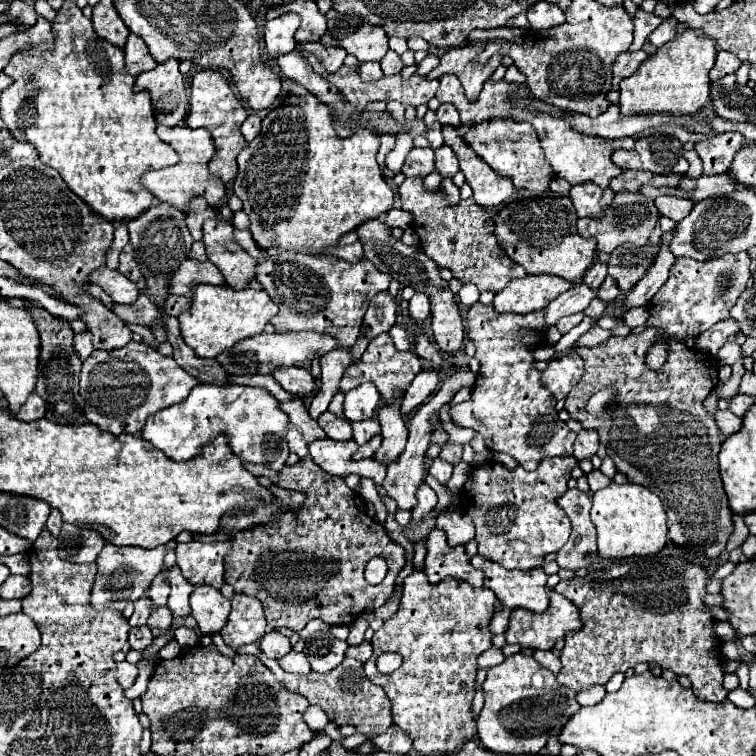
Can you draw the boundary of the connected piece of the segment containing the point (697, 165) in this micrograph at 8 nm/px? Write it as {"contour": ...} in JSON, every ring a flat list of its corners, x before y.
{"contour":[[687,151,687,159,689,159,689,171,685,173,685,177,691,177,691,179,699,177,703,173,701,171,701,159,699,159,699,155,695,151]]}

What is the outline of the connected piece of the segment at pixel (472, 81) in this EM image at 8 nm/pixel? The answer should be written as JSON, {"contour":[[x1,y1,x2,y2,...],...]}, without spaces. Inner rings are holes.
{"contour":[[477,41,473,47,463,45,463,47,453,47,449,49,443,57,441,63,427,75,427,79,439,79,443,75,455,75,465,91,465,97,469,101,477,101,477,95,481,93,481,87,485,79,493,75,493,71,501,65,501,57,491,57,487,65,479,65,473,59,483,51,483,43]]}

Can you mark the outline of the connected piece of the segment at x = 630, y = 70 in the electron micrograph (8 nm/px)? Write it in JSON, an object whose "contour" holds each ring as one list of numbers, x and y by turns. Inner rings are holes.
{"contour":[[627,51,627,53,621,53,621,55,617,57,615,67,613,67,613,89,611,89,609,95,607,95,607,99,609,99,613,105,617,105,617,101,619,101,619,83,621,83,621,79,633,75,633,73,637,71,637,67,641,67,641,63,643,63,647,57,649,57,649,55,647,55,645,51,635,51,635,53]]}

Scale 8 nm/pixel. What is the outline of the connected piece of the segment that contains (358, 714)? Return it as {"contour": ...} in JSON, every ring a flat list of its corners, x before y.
{"contour":[[353,661,351,667,339,665,335,671,329,671,325,675,315,673,315,671,311,671,309,675,293,675,293,673,285,673,281,667,275,667,271,671,275,673,277,681,283,687,287,687,287,691,303,695,309,701,309,705,319,705,327,713,329,721,333,721,335,725,353,725,357,733,363,733,369,739,385,733,393,725,391,711,389,711,389,699,385,691,373,685,365,677,363,663,359,661]]}

